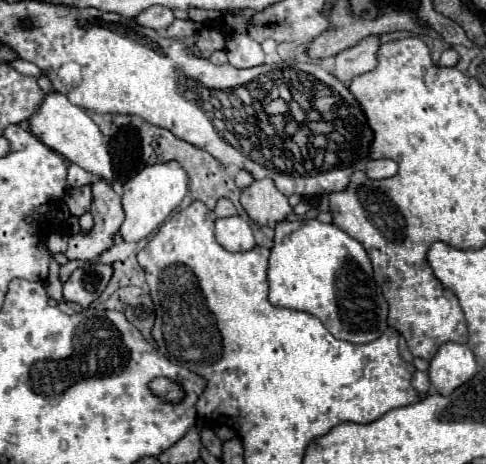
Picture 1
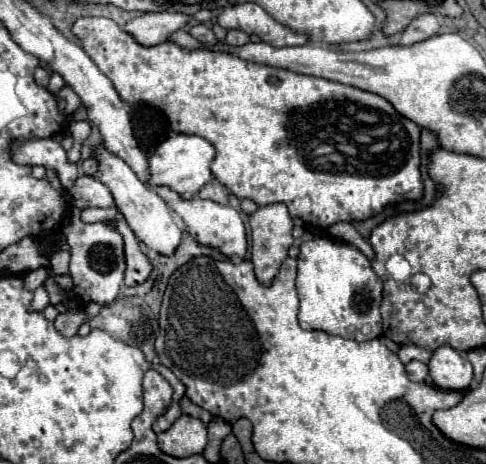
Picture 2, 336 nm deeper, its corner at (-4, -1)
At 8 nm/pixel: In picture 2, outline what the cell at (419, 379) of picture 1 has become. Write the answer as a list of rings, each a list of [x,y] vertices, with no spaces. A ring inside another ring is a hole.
[[[409,361],[409,363],[405,365],[405,371],[407,371],[407,375],[411,377],[411,381],[425,381],[427,375],[429,375],[427,365],[421,363],[421,361]]]

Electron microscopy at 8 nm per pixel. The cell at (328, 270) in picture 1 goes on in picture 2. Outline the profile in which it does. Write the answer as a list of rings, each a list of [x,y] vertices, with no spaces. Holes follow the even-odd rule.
[[[313,239],[301,245],[297,257],[297,293],[299,293],[299,323],[309,331],[325,331],[353,341],[369,341],[381,337],[379,299],[383,281],[371,269],[369,259],[347,243],[333,239]]]

